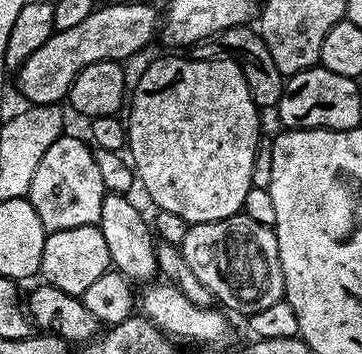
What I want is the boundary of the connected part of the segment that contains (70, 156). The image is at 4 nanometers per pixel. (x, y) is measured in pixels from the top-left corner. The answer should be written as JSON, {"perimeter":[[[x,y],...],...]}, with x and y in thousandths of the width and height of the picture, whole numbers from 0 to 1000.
{"perimeter":[[[191,381],[160,387],[155,404],[122,427],[122,449],[110,449],[99,494],[88,494],[77,562],[88,585],[99,585],[99,607],[110,607],[110,630],[133,653],[268,636],[276,619],[276,585],[296,540],[287,506],[276,506],[276,480],[265,475],[262,424],[229,398]]]}

